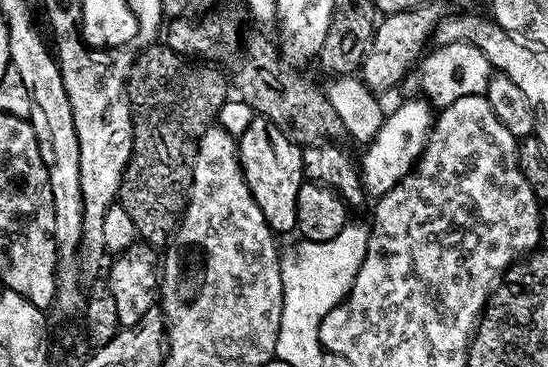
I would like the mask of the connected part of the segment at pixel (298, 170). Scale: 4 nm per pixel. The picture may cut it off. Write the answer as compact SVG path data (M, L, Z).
M253 117L249 128L246 129L246 133L242 133L238 137L238 154L246 185L254 197L258 209L262 209L268 226L276 233L281 233L280 231L295 232L298 189L306 182L303 150L297 144L292 143L290 137L286 137L286 133L282 133L282 129L278 129L278 125L274 125L274 121Z

